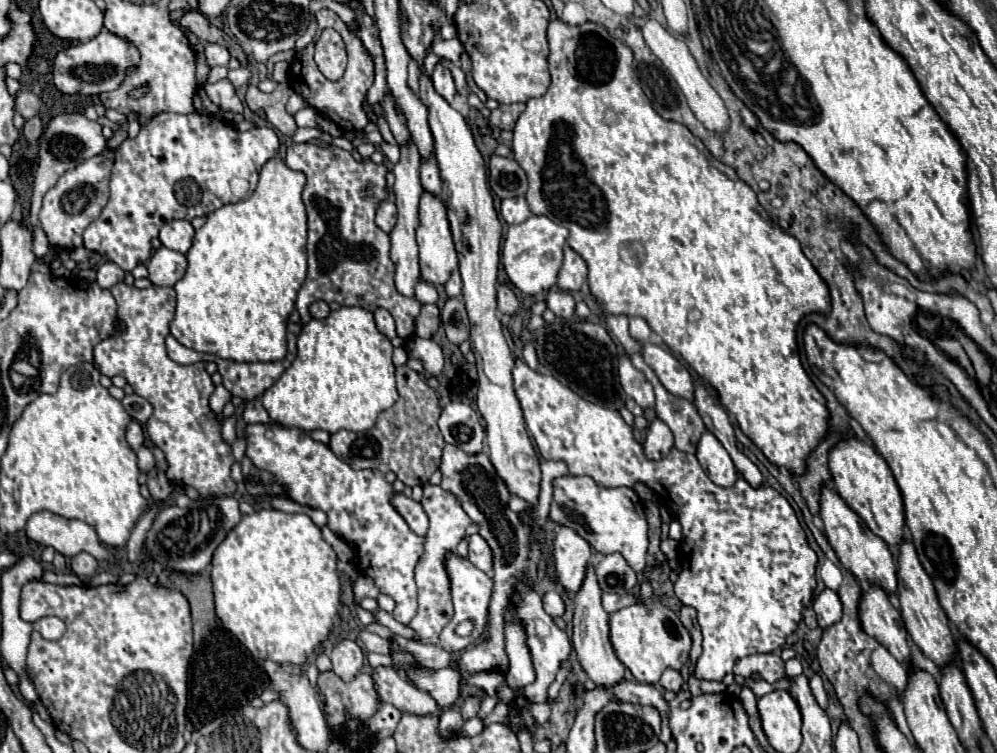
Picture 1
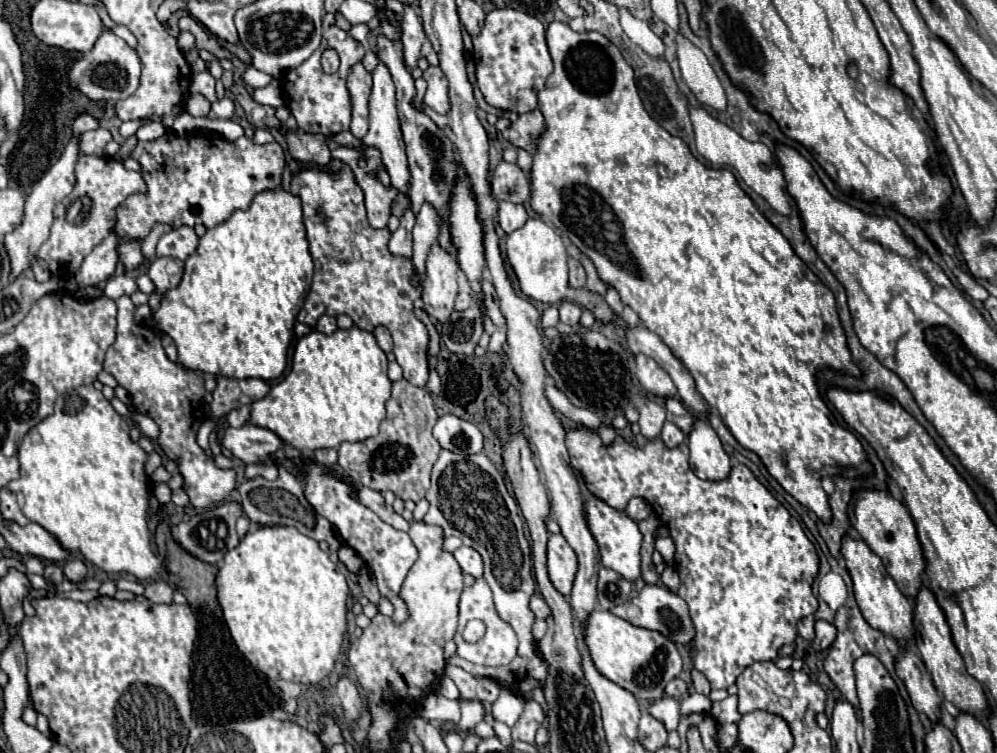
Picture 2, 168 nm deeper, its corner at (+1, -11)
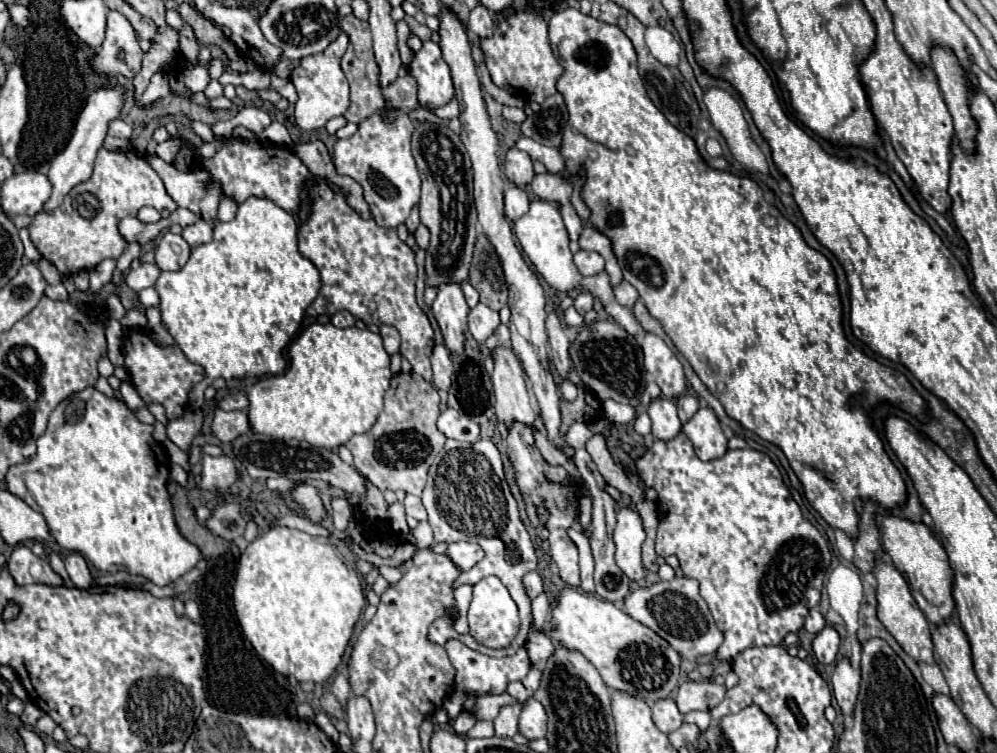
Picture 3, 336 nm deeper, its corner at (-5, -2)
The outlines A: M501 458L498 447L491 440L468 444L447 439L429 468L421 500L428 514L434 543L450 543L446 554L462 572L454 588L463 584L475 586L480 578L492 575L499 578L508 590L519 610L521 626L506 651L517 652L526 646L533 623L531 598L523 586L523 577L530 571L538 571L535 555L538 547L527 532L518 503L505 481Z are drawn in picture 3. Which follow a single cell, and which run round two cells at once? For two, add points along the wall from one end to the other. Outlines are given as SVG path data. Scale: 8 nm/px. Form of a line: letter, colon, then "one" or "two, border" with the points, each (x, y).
A: two, border (449, 542), (461, 539), (475, 541), (484, 553), (483, 557), (472, 567), (462, 572)

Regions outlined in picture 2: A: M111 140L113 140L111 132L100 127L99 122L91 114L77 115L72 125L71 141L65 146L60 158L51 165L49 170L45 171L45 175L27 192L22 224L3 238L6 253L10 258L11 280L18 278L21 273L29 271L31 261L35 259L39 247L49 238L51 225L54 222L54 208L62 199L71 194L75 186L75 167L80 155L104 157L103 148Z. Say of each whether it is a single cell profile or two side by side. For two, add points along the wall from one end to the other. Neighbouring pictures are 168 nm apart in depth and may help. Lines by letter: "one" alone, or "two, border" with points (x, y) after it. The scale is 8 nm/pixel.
A: two, border (99, 127), (85, 131), (79, 137), (80, 154)

